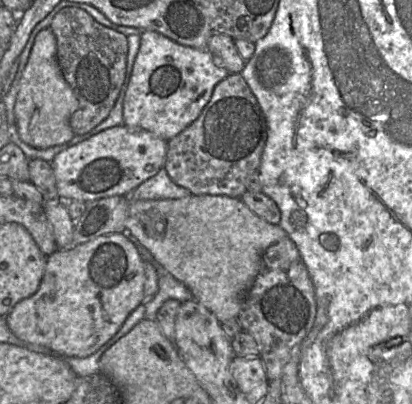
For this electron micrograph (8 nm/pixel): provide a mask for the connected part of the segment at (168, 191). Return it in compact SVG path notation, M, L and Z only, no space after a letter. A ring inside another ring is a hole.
M165 167L153 177L137 186L130 194L130 200L178 199L191 195L191 192L174 183Z

